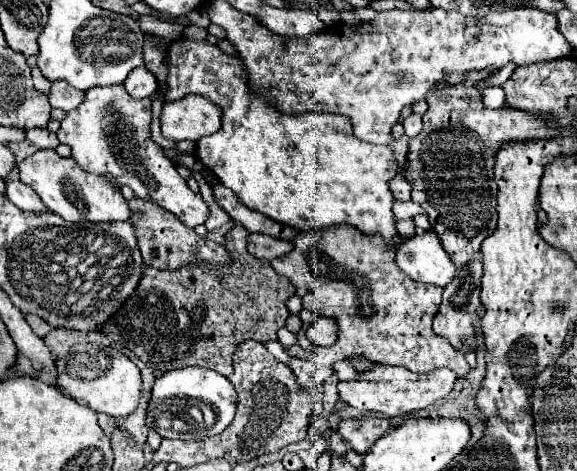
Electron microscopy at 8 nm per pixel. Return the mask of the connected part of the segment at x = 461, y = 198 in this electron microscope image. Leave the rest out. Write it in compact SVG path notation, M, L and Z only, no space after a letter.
M485 68L471 72L459 84L439 82L427 96L429 110L423 114L423 130L409 140L411 152L405 174L413 186L411 200L425 208L431 228L439 234L441 244L455 266L475 260L487 232L497 228L497 184L493 178L495 154L503 144L551 140L559 136L561 130L555 116L521 112L515 108L485 108L483 92L477 84L495 72L495 68Z

